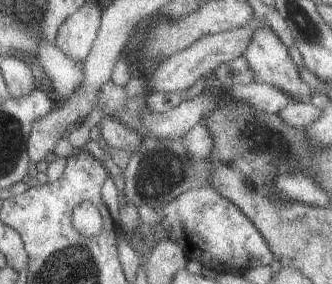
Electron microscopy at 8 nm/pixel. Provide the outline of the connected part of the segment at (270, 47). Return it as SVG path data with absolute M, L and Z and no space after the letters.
M261 25L259 29L255 29L255 33L251 35L251 41L247 45L247 49L243 51L243 57L247 59L251 71L253 71L253 79L255 83L265 83L265 85L273 85L277 89L281 89L283 93L289 93L289 97L293 101L309 101L311 89L299 79L299 67L293 65L291 55L287 53L287 47L275 37L273 29L269 29L267 25Z

